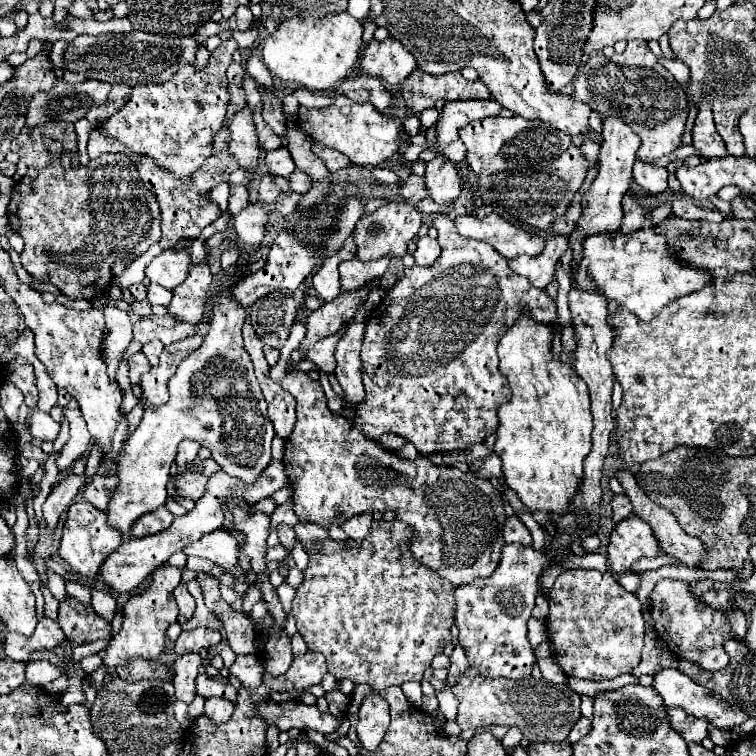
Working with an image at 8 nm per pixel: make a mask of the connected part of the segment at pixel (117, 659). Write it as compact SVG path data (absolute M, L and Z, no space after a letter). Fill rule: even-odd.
M160 565L152 573L150 585L146 589L130 595L130 599L122 607L122 617L124 617L122 629L118 631L118 635L114 635L110 639L110 645L106 647L106 657L102 659L102 663L106 667L124 665L128 657L142 657L142 659L160 657L160 653L164 651L164 645L166 645L166 629L178 617L178 607L172 597L172 591L180 583L180 575L182 575L182 569Z

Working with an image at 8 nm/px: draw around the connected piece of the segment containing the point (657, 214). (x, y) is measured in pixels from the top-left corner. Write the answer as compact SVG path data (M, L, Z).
M665 203L661 205L660 207L653 210L649 215L649 219L654 225L657 225L664 221L669 214L672 211L672 204L671 203Z

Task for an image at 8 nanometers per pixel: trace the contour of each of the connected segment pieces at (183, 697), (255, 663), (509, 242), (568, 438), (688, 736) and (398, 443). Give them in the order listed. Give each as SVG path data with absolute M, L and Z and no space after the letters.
M186 653L176 657L174 663L174 687L176 687L176 699L184 703L192 703L196 697L194 689L194 679L200 673L202 667L202 657L198 653Z
M238 655L230 667L230 675L238 677L244 687L258 687L262 685L264 667L256 655Z
M496 213L488 215L486 219L462 215L454 221L454 225L460 235L492 245L506 259L514 259L518 255L536 257L542 253L546 243L544 237L526 233Z
M520 317L512 329L506 331L506 335L500 339L498 343L498 357L500 357L500 373L504 377L508 377L508 383L510 383L510 389L512 389L512 399L502 405L498 409L498 419L500 419L500 425L498 425L498 431L496 431L496 445L494 445L494 453L502 459L502 473L506 475L506 483L508 487L520 497L520 501L524 503L524 507L528 511L544 511L544 513L552 513L552 515L566 515L566 513L572 513L578 521L580 527L588 527L590 525L590 517L586 511L580 511L572 505L572 499L574 495L580 491L580 485L582 485L582 477L584 477L584 459L586 455L590 453L590 447L592 447L592 439L590 439L590 433L592 433L592 415L590 415L590 397L588 397L588 387L584 385L584 381L580 381L580 377L570 369L568 363L562 363L560 359L552 359L550 355L550 347L552 347L552 335L554 335L554 329L550 329L550 325L538 325L534 323L530 317Z
M668 709L672 727L682 735L686 743L702 743L708 737L708 721L694 719L682 709Z
M384 435L384 437L380 437L380 441L384 443L384 447L386 449L392 449L392 451L398 451L400 447L404 447L408 441L404 439L404 437L400 437L400 435Z

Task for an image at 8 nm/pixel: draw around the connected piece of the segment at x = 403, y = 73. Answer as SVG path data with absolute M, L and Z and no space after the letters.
M388 37L382 43L372 39L366 45L360 67L364 73L396 87L416 69L416 61L396 39Z

